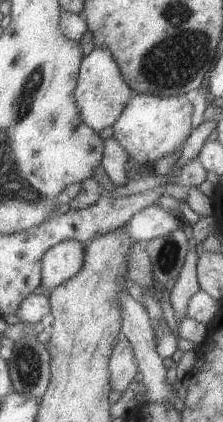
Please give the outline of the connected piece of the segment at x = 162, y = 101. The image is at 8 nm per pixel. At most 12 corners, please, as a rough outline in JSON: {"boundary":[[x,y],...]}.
{"boundary":[[131,93],[113,124],[151,169],[193,133],[191,96]]}

